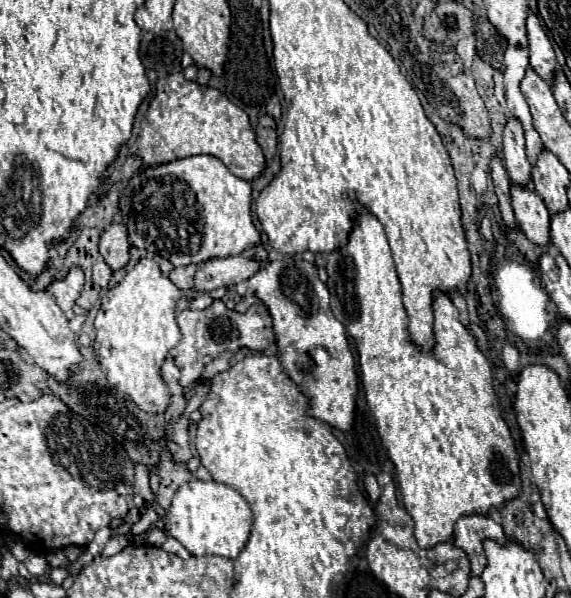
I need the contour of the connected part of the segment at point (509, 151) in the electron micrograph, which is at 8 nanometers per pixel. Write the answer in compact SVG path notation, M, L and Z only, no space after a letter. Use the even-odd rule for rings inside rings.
M511 117L503 129L503 163L509 173L509 179L521 185L531 183L531 165L525 153L523 125L519 119Z

